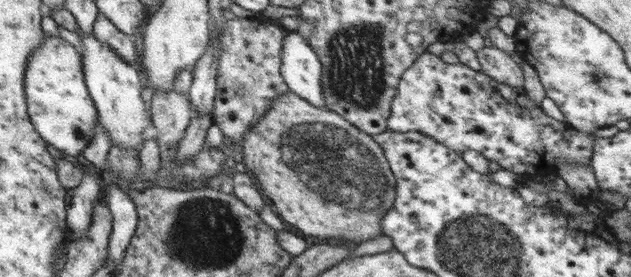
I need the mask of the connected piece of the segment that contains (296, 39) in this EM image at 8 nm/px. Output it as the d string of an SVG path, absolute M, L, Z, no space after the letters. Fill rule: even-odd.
M287 31L282 42L281 75L290 92L318 108L326 109L322 97L322 64L314 49L298 31Z

